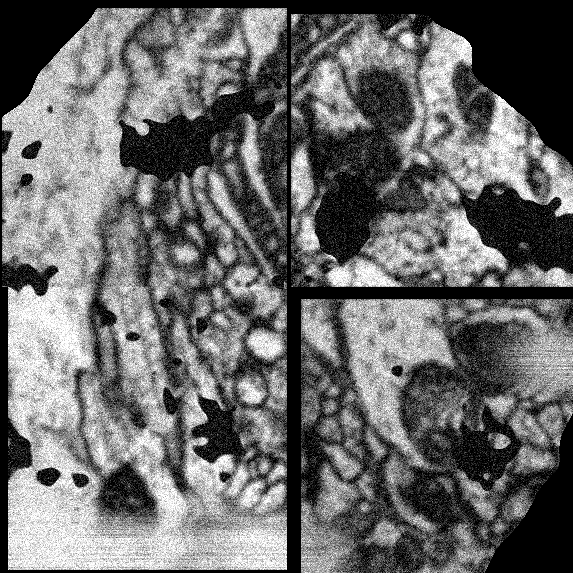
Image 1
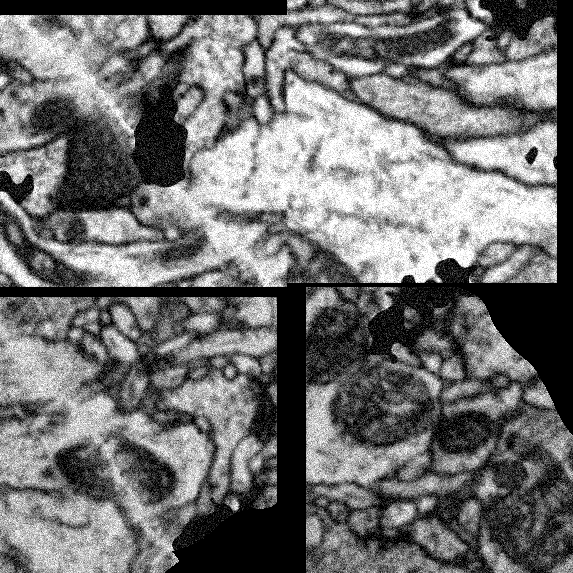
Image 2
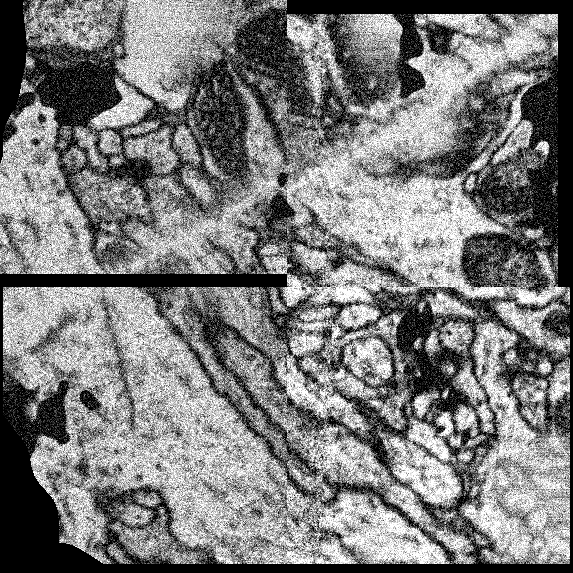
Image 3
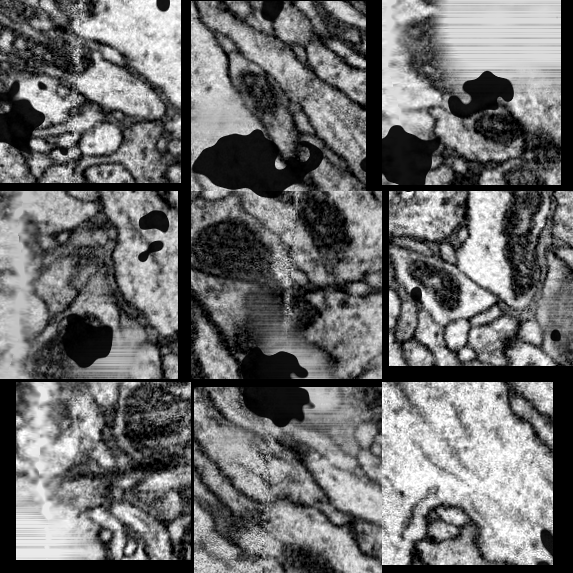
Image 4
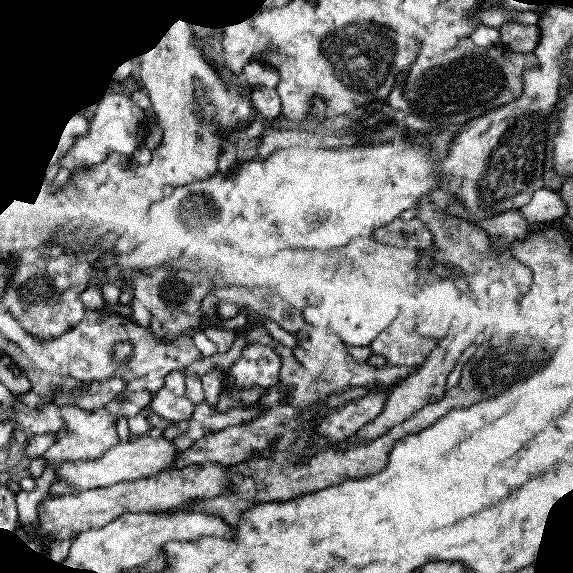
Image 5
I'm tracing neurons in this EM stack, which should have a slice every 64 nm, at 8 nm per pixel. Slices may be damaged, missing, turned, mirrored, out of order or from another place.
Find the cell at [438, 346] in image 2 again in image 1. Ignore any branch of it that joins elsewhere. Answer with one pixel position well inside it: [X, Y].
[530, 462]

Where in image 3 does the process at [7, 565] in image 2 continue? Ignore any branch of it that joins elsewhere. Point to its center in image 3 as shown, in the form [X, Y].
[154, 543]

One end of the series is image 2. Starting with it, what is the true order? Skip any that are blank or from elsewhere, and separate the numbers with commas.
2, 1, 4, 3, 5

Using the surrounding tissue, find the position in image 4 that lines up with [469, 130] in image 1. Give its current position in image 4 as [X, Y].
[314, 221]

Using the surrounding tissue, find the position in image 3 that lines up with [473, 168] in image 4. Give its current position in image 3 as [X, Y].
[541, 364]

